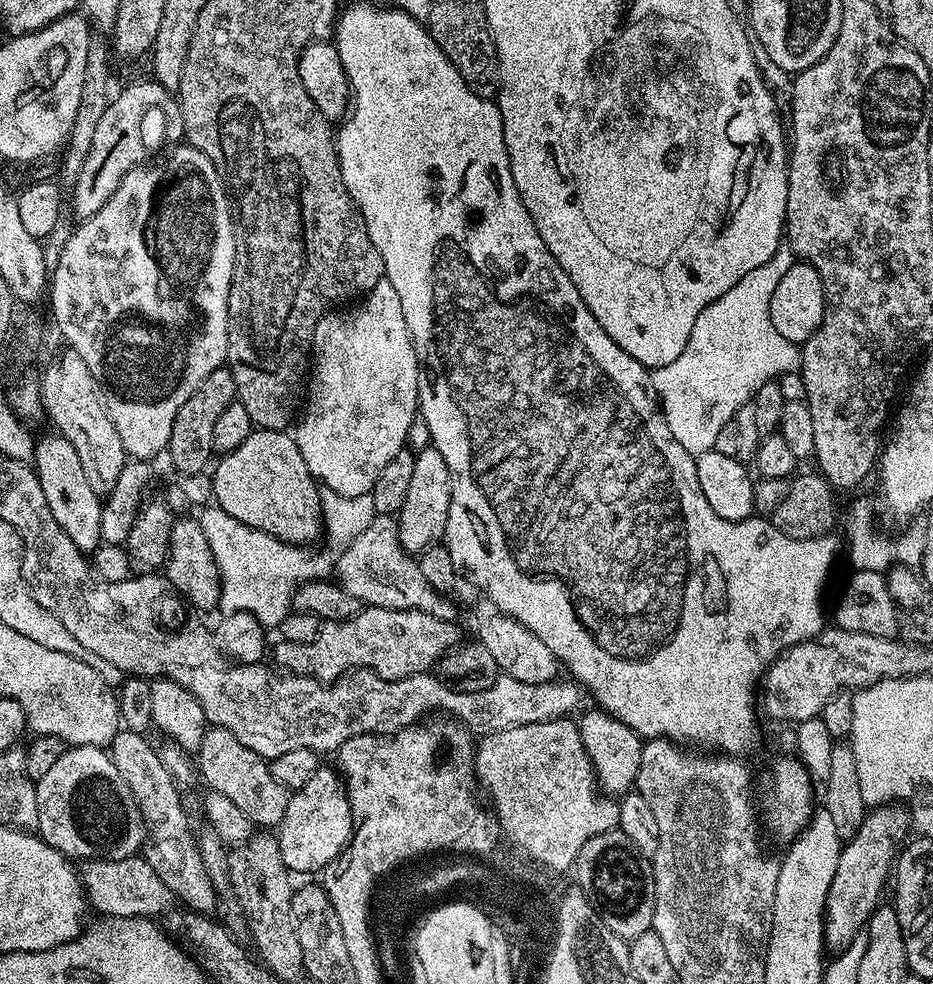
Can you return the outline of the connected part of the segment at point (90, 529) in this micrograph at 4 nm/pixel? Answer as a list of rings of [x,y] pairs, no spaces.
[[[51,435],[35,441],[31,463],[35,467],[38,482],[42,482],[42,494],[46,494],[50,514],[54,514],[58,526],[66,530],[70,542],[74,542],[80,552],[91,554],[102,544],[102,497],[90,487],[74,446],[70,446],[70,442],[66,442],[62,435]]]

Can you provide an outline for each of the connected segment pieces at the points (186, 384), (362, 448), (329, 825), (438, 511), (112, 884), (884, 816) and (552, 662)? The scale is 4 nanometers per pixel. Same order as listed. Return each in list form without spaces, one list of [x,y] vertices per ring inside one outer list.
[[[183,146],[176,148],[161,164],[145,162],[132,168],[126,178],[110,194],[110,202],[98,210],[89,220],[79,221],[75,225],[69,241],[58,261],[58,266],[50,271],[50,298],[52,294],[52,316],[56,319],[56,328],[64,335],[69,349],[86,362],[86,370],[98,382],[104,391],[104,401],[110,410],[110,418],[114,422],[114,430],[118,430],[118,438],[122,438],[122,446],[129,457],[147,461],[148,456],[156,456],[165,451],[170,442],[170,430],[174,430],[174,418],[178,418],[178,410],[186,406],[186,398],[198,390],[198,382],[206,378],[216,368],[225,367],[228,359],[228,299],[232,275],[236,265],[236,229],[234,212],[230,207],[230,197],[224,187],[214,162],[206,158],[197,148]]]
[[[386,279],[379,280],[359,302],[343,310],[325,312],[318,326],[314,326],[311,355],[314,367],[306,392],[308,409],[304,417],[299,417],[300,425],[294,428],[298,450],[302,450],[302,458],[306,458],[312,477],[322,482],[323,487],[333,488],[342,495],[371,493],[382,468],[406,448],[407,430],[418,413],[420,367],[406,317],[402,315],[402,301],[394,286]]]
[[[321,766],[314,770],[314,778],[310,778],[306,786],[289,795],[286,814],[282,814],[282,822],[274,835],[289,872],[319,873],[348,845],[353,827],[348,791],[344,789],[339,771],[335,767]]]
[[[431,446],[415,453],[414,470],[411,471],[410,486],[407,487],[406,500],[398,513],[400,541],[406,552],[419,554],[443,537],[448,521],[448,511],[452,501],[452,475],[446,458]]]
[[[137,854],[121,860],[85,860],[80,872],[79,883],[86,893],[86,900],[100,911],[101,917],[105,916],[147,916],[159,917],[173,907],[174,897],[172,892],[154,874],[154,866]]]
[[[899,803],[881,805],[865,815],[862,826],[858,826],[858,834],[841,847],[824,910],[824,946],[829,953],[846,950],[854,936],[866,928],[873,912],[881,907],[884,883],[887,880],[889,883],[893,875],[897,855],[909,835],[908,828],[910,832],[910,817]]]
[[[483,598],[477,600],[475,639],[482,646],[486,646],[486,650],[490,650],[490,655],[493,656],[494,662],[498,662],[503,675],[518,678],[520,682],[534,682],[535,684],[557,679],[556,655],[550,650],[550,646],[546,646],[546,642],[542,642],[542,638],[538,638],[538,634],[534,634],[534,630],[526,630],[522,622],[498,610],[494,602]]]

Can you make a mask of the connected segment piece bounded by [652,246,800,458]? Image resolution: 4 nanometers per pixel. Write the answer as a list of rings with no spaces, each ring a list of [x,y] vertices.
[[[782,246],[774,258],[770,258],[770,262],[758,266],[758,270],[750,270],[742,282],[730,286],[722,298],[710,302],[710,306],[698,314],[698,322],[694,322],[694,330],[690,330],[690,342],[686,342],[686,350],[682,350],[682,354],[678,354],[670,366],[662,366],[652,372],[652,390],[666,418],[666,426],[670,426],[670,434],[674,434],[678,446],[682,446],[682,450],[694,458],[712,450],[722,426],[735,420],[737,412],[751,401],[752,395],[761,386],[775,381],[783,372],[799,369],[798,344],[782,338],[770,320],[770,298],[793,263],[792,249]]]

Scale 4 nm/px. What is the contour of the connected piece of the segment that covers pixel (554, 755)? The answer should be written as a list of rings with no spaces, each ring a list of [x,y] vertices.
[[[575,719],[542,720],[514,726],[501,732],[489,732],[481,740],[484,741],[476,744],[475,779],[484,783],[492,799],[491,807],[500,821],[503,839],[510,844],[524,845],[528,850],[528,860],[539,856],[567,873],[575,865],[578,850],[582,850],[588,839],[619,829],[619,803],[598,790],[596,772],[586,754],[586,746],[582,746],[580,726]]]

